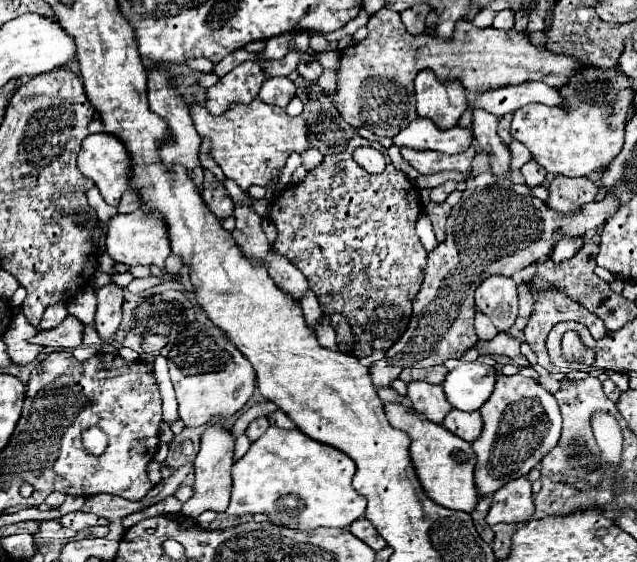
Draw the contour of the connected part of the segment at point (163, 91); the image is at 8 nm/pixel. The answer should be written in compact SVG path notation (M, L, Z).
M153 70L149 74L149 82L147 82L147 92L149 92L149 108L159 114L165 122L167 122L167 132L171 134L167 138L167 142L163 140L161 146L159 146L159 156L163 160L163 166L167 170L171 170L173 166L185 166L187 168L187 174L189 178L195 182L195 186L199 188L199 192L203 190L203 168L199 164L199 146L201 146L201 138L193 126L193 120L189 116L189 106L187 102L177 94L177 90L171 86L169 82L169 74L165 72L159 72L159 70Z

